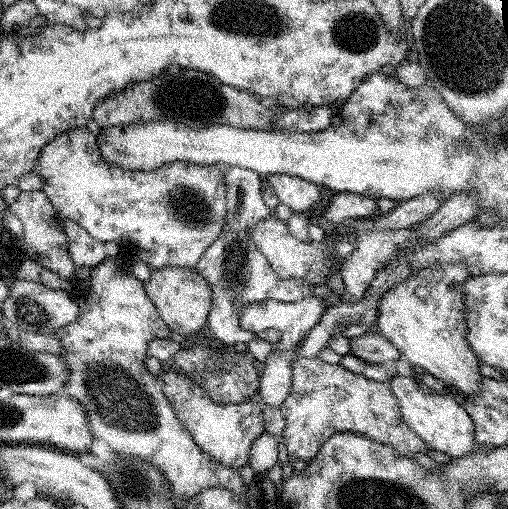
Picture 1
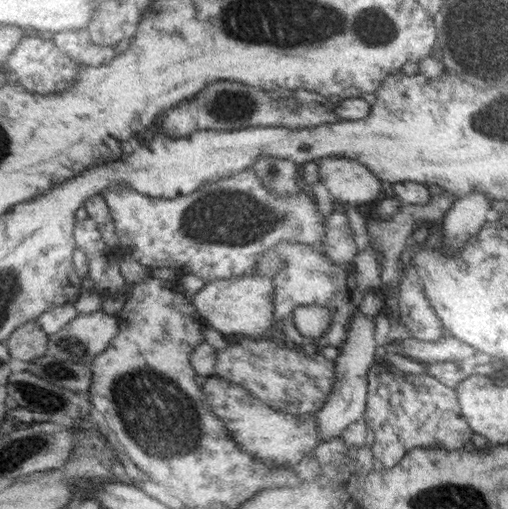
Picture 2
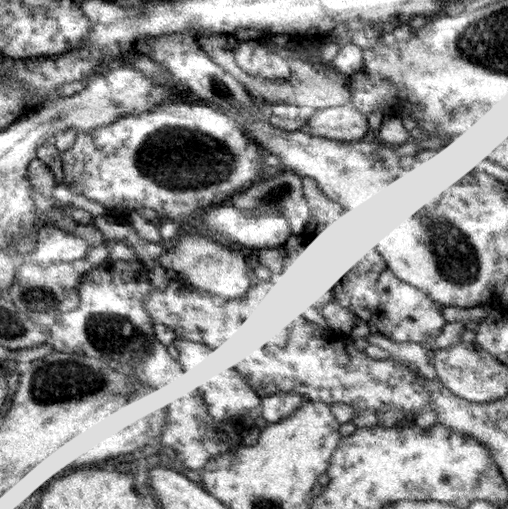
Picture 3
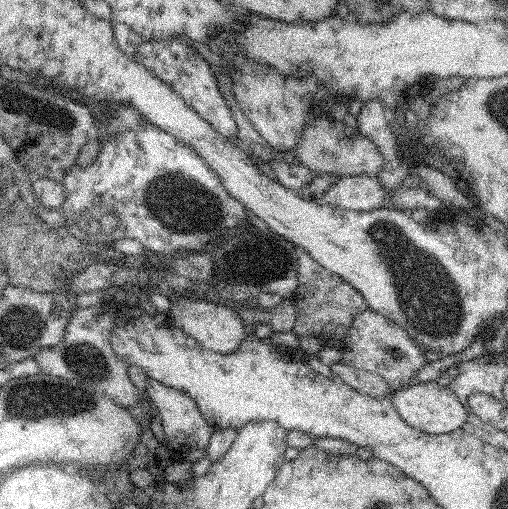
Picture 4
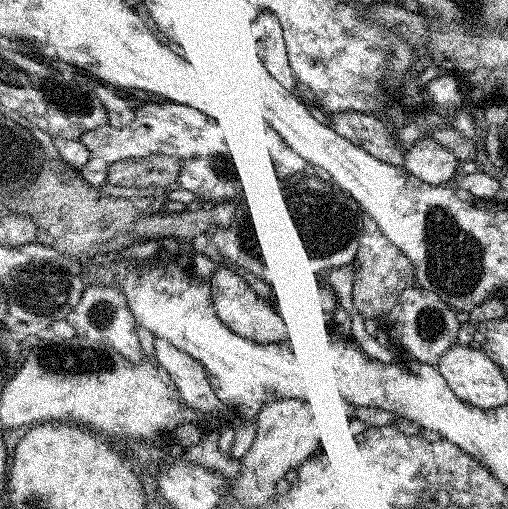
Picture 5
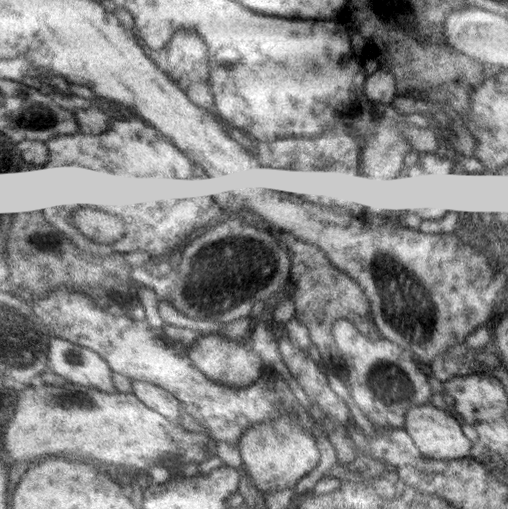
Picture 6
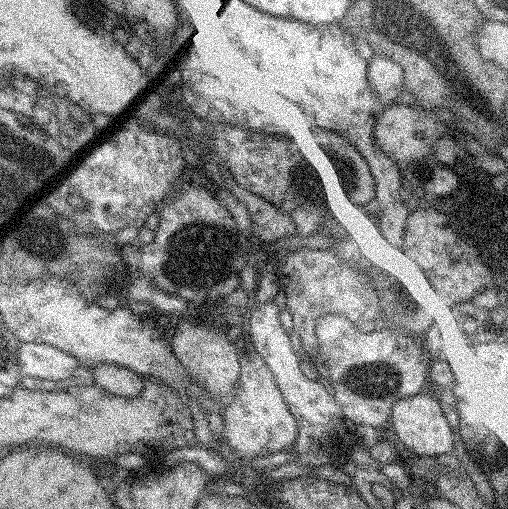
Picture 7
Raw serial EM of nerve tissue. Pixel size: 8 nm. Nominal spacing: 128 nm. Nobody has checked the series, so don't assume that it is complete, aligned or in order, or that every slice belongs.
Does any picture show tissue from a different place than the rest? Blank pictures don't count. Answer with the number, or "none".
none

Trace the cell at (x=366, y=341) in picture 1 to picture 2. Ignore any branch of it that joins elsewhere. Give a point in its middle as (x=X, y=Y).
(x=449, y=349)

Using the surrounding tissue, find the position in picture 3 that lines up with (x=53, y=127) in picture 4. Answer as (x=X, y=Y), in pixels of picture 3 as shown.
(x=34, y=103)

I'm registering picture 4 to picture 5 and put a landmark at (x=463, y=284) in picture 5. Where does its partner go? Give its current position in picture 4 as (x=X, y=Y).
(x=439, y=323)

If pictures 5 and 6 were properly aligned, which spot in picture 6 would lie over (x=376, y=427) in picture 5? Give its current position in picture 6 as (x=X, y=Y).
(x=338, y=479)

